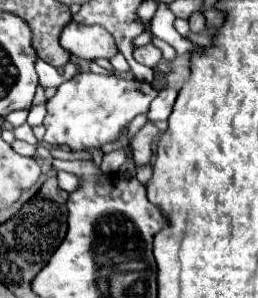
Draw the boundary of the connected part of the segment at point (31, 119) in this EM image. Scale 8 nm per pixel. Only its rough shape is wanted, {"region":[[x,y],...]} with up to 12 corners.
{"region":[[46,103],[32,106],[27,123],[40,125],[47,113]]}

